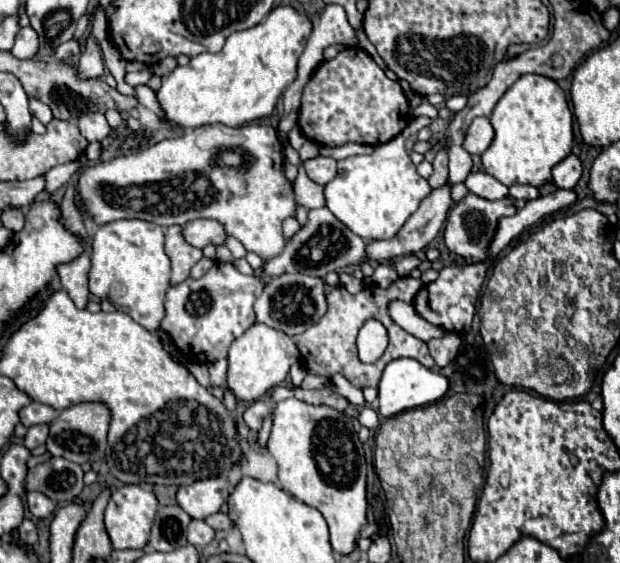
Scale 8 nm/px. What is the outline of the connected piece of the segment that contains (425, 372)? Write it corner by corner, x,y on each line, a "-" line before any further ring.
398,358
398,360
390,362
384,368
384,374
382,374
382,380
380,380
380,386
378,386
380,414
390,418
390,416
396,416
396,414
400,414
404,410
432,404
432,402
440,400
448,392
448,386
450,386
450,382
448,382
448,378
444,374
424,368
418,360

